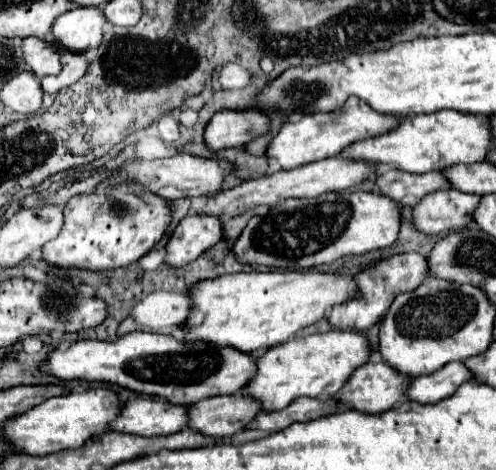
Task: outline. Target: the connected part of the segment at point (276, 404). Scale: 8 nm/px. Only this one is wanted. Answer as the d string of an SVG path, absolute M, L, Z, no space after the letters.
M338 331L296 337L282 345L268 349L256 357L256 375L248 381L246 393L260 403L262 411L280 411L298 397L318 397L320 401L332 399L346 383L350 373L364 365L370 357L368 341L356 331Z

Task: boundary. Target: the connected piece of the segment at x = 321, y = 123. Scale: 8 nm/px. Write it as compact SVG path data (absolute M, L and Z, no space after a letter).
M350 97L342 109L332 113L316 113L316 115L304 115L300 121L288 121L282 125L278 135L270 141L266 149L266 159L276 159L282 169L294 169L300 165L306 165L306 161L320 161L326 157L338 155L344 147L348 147L354 141L382 135L390 131L398 123L398 117L384 117L382 113L376 113L370 105L364 101Z

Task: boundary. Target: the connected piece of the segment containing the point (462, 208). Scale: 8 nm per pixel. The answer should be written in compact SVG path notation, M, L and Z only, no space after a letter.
M438 189L434 193L428 193L412 207L412 227L424 235L438 235L452 229L458 229L472 221L472 211L476 209L480 197L462 193L456 189Z

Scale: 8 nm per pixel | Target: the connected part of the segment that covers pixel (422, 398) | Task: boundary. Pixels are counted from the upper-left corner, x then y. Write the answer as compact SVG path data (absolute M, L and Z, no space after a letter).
M448 363L442 369L438 369L436 373L412 379L406 389L406 397L408 397L408 401L436 403L436 401L442 401L444 397L450 397L470 377L472 375L464 365Z

